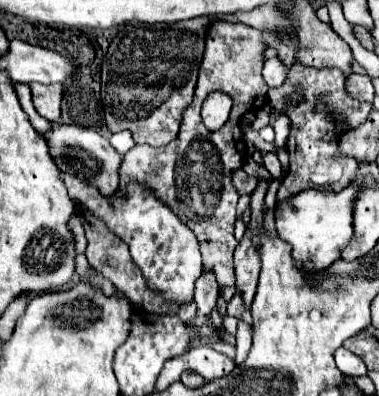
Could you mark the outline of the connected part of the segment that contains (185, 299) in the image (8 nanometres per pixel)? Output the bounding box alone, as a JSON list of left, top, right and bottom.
[61,173,201,305]

